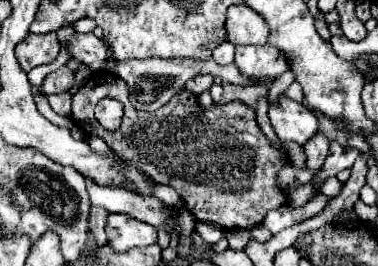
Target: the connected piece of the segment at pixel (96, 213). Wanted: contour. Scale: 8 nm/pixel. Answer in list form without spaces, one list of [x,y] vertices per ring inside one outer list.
[[[91,208],[91,234],[97,240],[97,244],[107,244],[107,234],[105,234],[105,218],[107,218],[107,210],[99,210],[99,208]]]

